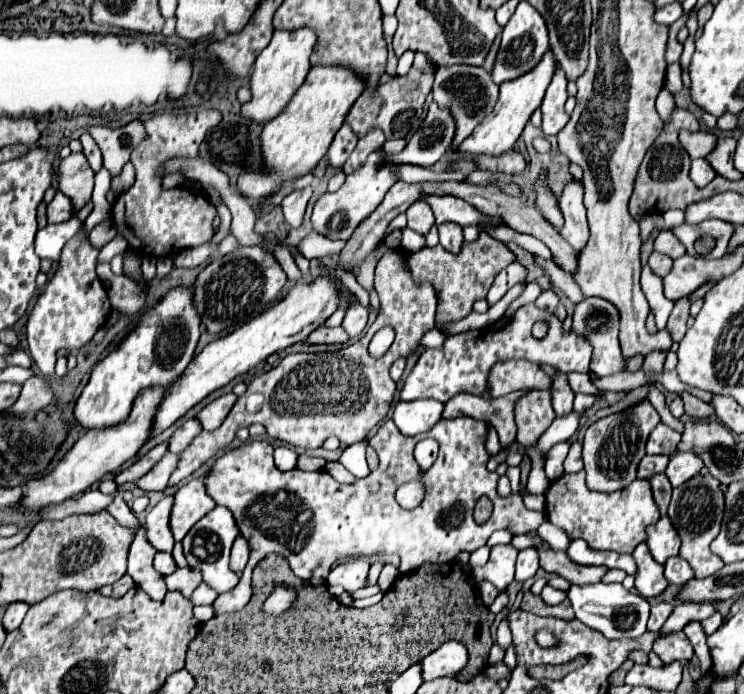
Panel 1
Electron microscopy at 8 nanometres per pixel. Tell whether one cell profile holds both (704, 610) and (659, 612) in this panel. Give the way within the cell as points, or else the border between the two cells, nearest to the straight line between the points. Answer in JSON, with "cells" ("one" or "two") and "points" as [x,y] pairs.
{"cells":"two","points":[[657,633],[662,629],[662,626],[665,626],[666,620],[668,620],[670,614],[672,614],[673,612],[673,607]]}

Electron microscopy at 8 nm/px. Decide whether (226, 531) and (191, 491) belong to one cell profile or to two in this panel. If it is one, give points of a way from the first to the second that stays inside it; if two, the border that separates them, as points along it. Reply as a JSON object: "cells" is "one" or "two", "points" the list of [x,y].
{"cells":"two","points":[[181,542],[184,536],[194,527],[194,524],[217,505]]}

